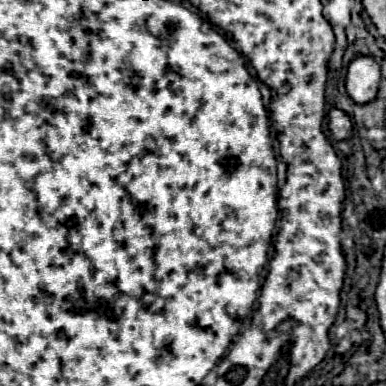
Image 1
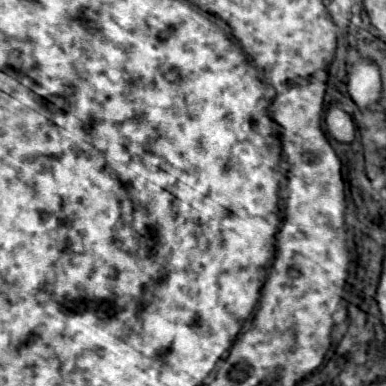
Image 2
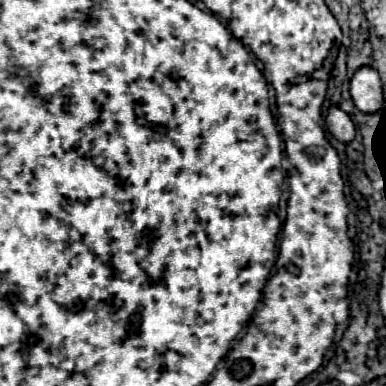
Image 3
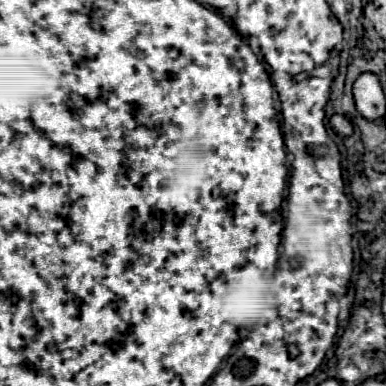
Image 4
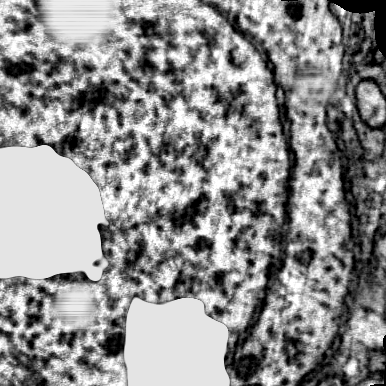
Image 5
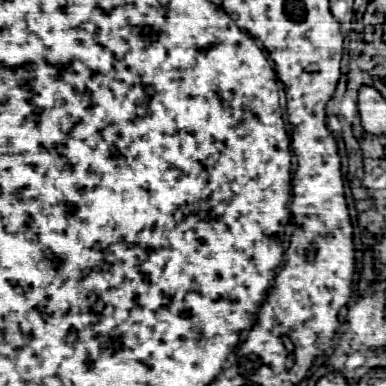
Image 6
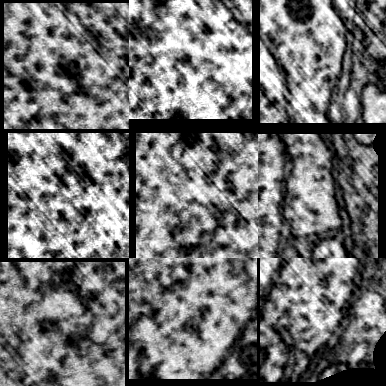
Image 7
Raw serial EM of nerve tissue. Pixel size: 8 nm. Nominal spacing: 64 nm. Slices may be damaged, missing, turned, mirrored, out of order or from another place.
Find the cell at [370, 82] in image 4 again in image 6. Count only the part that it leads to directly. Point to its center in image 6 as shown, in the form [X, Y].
[376, 115]

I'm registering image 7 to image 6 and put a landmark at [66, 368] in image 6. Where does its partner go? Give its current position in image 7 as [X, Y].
[62, 372]

